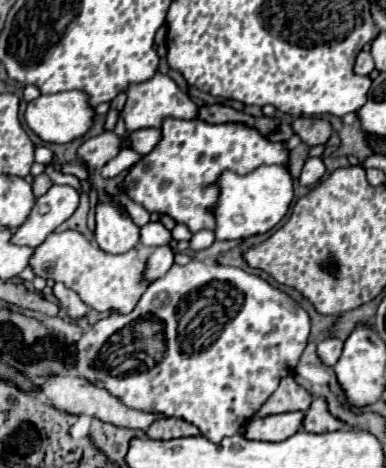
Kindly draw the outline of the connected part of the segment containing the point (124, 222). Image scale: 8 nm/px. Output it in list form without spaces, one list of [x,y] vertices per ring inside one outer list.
[[[97,204],[95,240],[101,250],[123,254],[139,244],[139,226],[121,216],[113,204]]]

